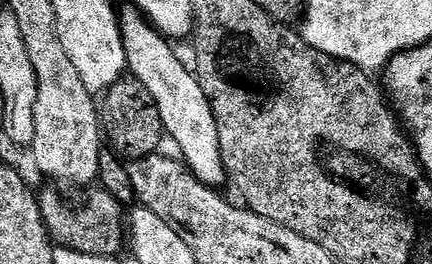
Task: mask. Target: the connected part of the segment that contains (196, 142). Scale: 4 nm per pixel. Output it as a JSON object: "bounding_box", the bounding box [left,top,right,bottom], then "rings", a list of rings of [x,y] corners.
{"bounding_box":[127,20,227,188],"rings":[[[147,20],[145,21],[145,32],[149,34],[149,38],[139,38],[139,48],[143,48],[143,52],[139,52],[139,64],[127,64],[128,71],[137,78],[149,80],[155,86],[155,90],[157,90],[155,96],[161,104],[166,133],[183,150],[182,157],[194,176],[209,187],[219,188],[226,180],[227,172],[223,164],[225,156],[220,147],[220,130],[217,117],[213,112],[213,105],[206,96],[201,82],[198,81],[196,73],[190,67],[188,69],[173,50],[172,46],[174,45]]]}

